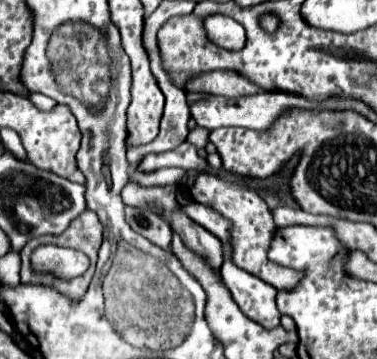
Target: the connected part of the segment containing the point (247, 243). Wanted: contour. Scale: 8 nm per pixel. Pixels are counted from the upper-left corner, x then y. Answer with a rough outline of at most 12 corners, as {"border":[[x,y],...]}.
{"border":[[213,173],[191,197],[233,221],[233,263],[289,291],[303,271],[267,259],[275,233],[253,189]]}

